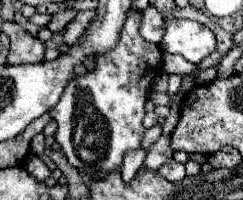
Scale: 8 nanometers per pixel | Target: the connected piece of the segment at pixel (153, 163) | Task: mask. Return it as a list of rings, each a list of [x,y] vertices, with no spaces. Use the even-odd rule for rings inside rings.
[[[160,138],[154,146],[150,146],[150,150],[146,152],[146,160],[144,160],[144,168],[154,172],[158,170],[162,164],[166,164],[172,158],[172,148],[170,148],[170,140],[168,138]]]

